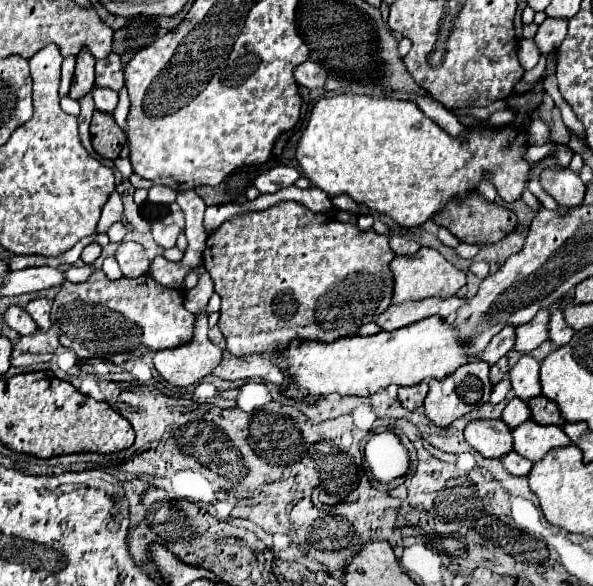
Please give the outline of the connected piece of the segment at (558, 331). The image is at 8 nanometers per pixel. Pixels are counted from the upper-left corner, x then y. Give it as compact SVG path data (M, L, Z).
M560 300L554 306L550 306L550 312L552 312L552 316L550 316L550 340L554 342L556 348L564 346L574 334L574 330L566 324L566 320L562 316L562 310L564 308L560 306Z

